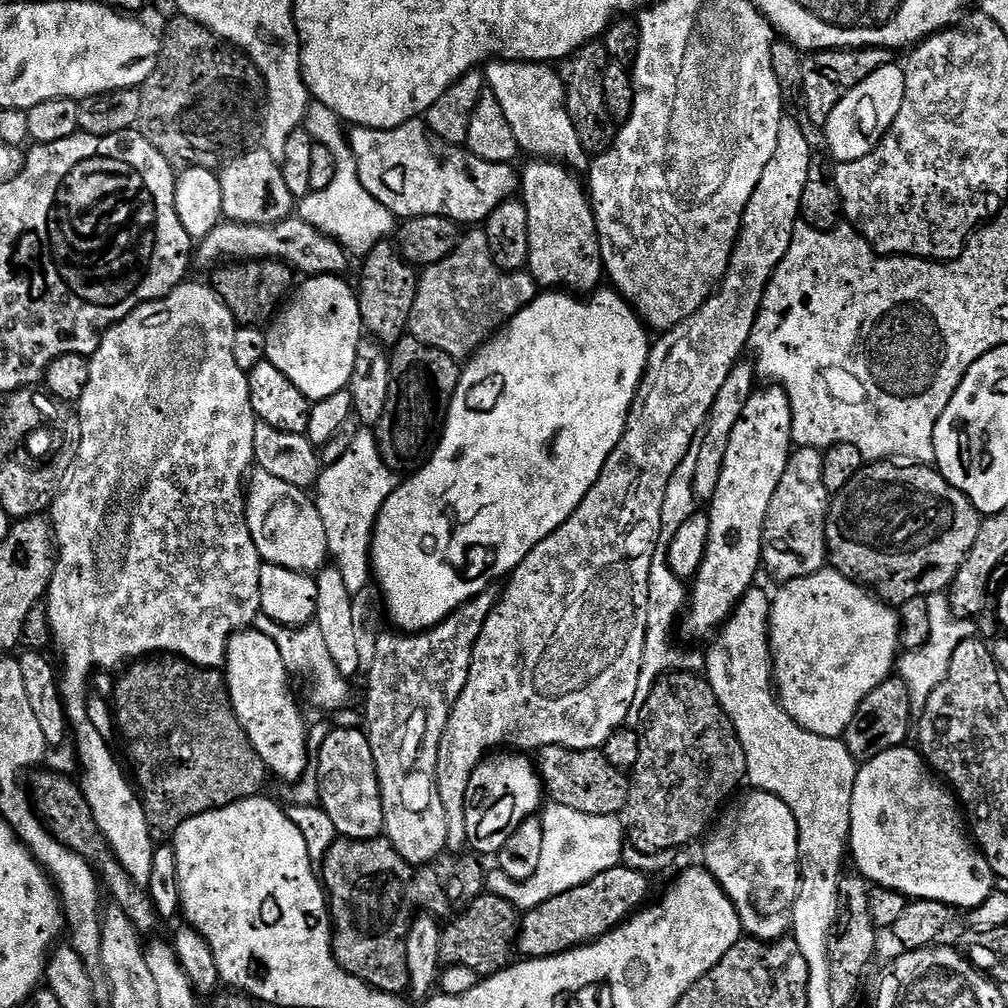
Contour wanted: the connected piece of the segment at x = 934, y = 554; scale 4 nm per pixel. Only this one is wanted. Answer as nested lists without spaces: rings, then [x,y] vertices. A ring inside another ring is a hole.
[[[868,462],[858,470],[858,474],[854,474],[854,478],[850,478],[850,482],[846,482],[846,486],[842,486],[840,492],[831,497],[828,505],[828,518],[824,522],[824,533],[828,539],[828,560],[831,567],[835,568],[837,572],[841,572],[849,580],[854,580],[861,586],[867,586],[869,589],[888,588],[887,603],[899,606],[911,600],[932,598],[935,592],[947,593],[962,566],[962,562],[970,554],[970,550],[978,538],[981,523],[981,513],[977,512],[976,507],[959,490],[950,486],[943,474],[935,467],[915,462]]]

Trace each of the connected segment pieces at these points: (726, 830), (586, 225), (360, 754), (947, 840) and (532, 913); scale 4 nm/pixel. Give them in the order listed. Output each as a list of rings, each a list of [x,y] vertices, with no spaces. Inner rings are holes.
[[[748,790],[741,800],[735,800],[719,813],[703,841],[703,867],[734,902],[740,927],[751,939],[785,939],[792,927],[792,907],[800,893],[798,822],[794,822],[790,806],[769,792]]]
[[[533,159],[528,163],[532,164],[526,165],[524,172],[522,168],[522,203],[526,206],[526,214],[530,218],[530,258],[527,271],[544,290],[567,290],[572,294],[595,293],[601,287],[600,276],[602,280],[605,271],[604,263],[600,260],[596,215],[592,212],[592,201],[585,185],[581,181],[580,185],[572,177],[575,175],[559,162]]]
[[[338,727],[331,729],[332,733],[320,744],[320,757],[316,760],[314,775],[320,787],[319,807],[324,808],[328,820],[337,828],[339,835],[345,840],[374,840],[384,830],[384,793],[378,774],[376,759],[367,735],[361,729],[351,728],[342,730]]]
[[[904,751],[878,754],[873,760],[863,761],[856,773],[856,793],[850,806],[850,844],[854,852],[856,848],[856,864],[861,868],[857,869],[873,885],[893,889],[907,898],[927,898],[949,906],[979,906],[994,891],[992,867],[978,854],[977,845],[970,839],[953,793],[944,792],[945,785],[930,774],[919,751]]]
[[[619,866],[598,874],[576,889],[568,890],[564,894],[550,898],[549,901],[542,902],[536,909],[525,911],[520,922],[520,931],[516,934],[515,947],[519,955],[534,960],[540,960],[543,956],[560,956],[572,948],[581,948],[584,944],[602,938],[607,932],[614,931],[619,924],[623,924],[629,916],[640,911],[647,901],[644,899],[648,896],[648,882],[650,882],[649,877],[644,873]]]

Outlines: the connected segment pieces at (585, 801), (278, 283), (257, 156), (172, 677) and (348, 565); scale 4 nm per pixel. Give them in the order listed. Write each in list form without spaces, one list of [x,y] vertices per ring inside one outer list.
[[[555,744],[539,749],[538,771],[547,799],[588,815],[623,813],[628,804],[629,777],[606,759],[603,751],[583,752]]]
[[[278,260],[232,262],[227,266],[217,267],[214,275],[216,275],[214,291],[220,295],[221,302],[228,307],[230,314],[240,326],[267,325],[277,315],[278,309],[285,303],[286,297],[294,288],[293,269]]]
[[[249,150],[219,169],[224,220],[233,224],[278,224],[294,212],[294,197],[282,179],[280,161],[263,150]]]
[[[144,658],[129,663],[122,675],[124,677],[116,684],[114,720],[119,735],[124,735],[128,743],[131,775],[144,801],[149,828],[157,833],[172,834],[182,822],[198,814],[230,806],[265,791],[264,783],[270,780],[270,773],[236,717],[232,699],[228,697],[228,685],[219,671],[197,668],[183,658]]]
[[[368,430],[358,433],[350,450],[346,450],[338,462],[327,465],[314,485],[316,509],[322,518],[322,526],[326,526],[331,563],[342,574],[342,582],[346,582],[346,590],[350,590],[353,598],[366,591],[368,583],[373,583],[372,532],[386,498],[390,498],[397,487],[397,473],[384,465],[375,435]]]

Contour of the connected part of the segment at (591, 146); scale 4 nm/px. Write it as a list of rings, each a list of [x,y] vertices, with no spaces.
[[[593,42],[582,45],[559,65],[558,71],[566,90],[566,110],[574,130],[578,130],[578,142],[582,142],[589,157],[601,156],[616,141],[618,125],[610,120],[603,93],[603,74],[610,61],[603,43]]]

